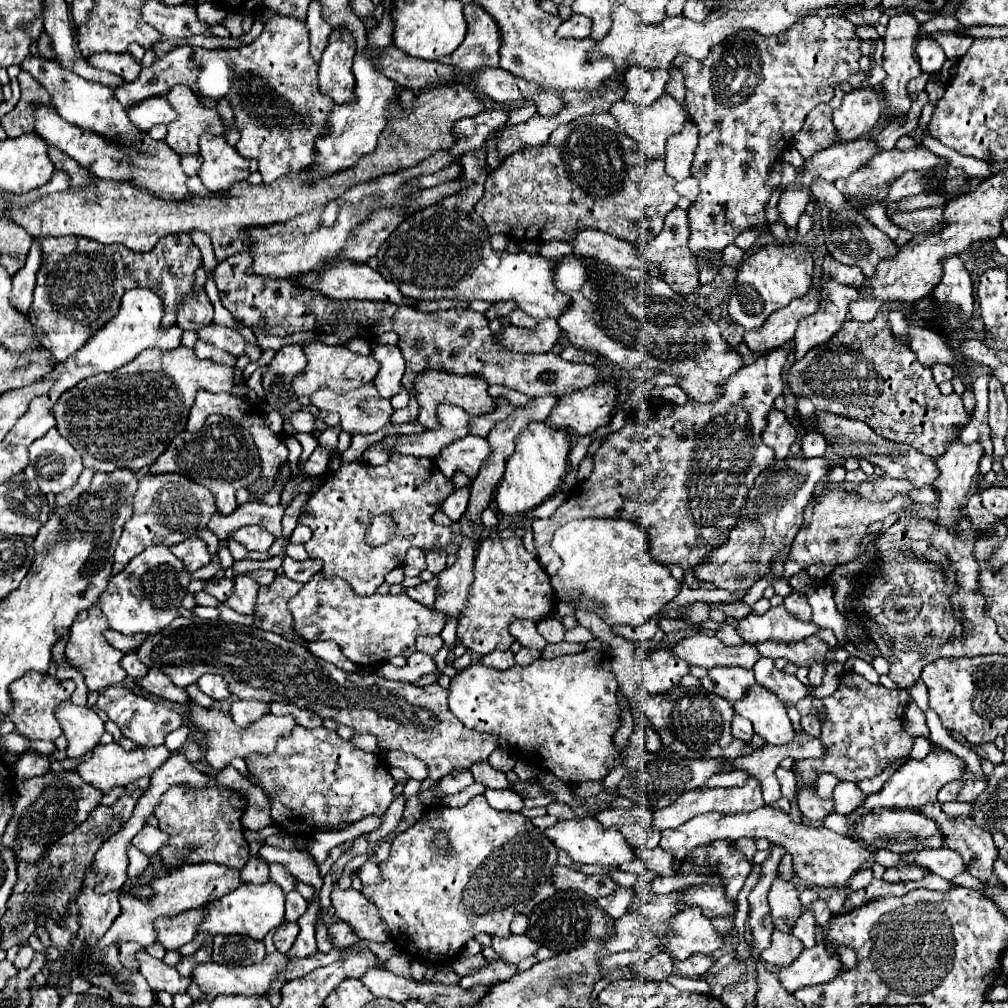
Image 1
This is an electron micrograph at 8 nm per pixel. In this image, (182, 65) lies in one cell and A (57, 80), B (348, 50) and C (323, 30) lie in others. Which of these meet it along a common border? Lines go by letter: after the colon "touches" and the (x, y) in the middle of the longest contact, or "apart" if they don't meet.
A: touches (118, 101)
B: touches (319, 88)
C: touches (309, 44)

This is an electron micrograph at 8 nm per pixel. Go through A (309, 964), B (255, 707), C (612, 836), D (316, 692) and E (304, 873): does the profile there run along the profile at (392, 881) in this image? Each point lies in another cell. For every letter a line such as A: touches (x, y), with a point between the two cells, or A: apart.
A: apart
B: apart
C: touches (550, 839)
D: touches (412, 825)
E: apart

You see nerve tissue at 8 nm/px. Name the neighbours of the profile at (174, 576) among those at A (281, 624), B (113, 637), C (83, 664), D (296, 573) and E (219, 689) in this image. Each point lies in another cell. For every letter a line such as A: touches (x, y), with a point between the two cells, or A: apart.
A: apart
B: touches (126, 633)
C: touches (102, 614)
D: apart
E: apart

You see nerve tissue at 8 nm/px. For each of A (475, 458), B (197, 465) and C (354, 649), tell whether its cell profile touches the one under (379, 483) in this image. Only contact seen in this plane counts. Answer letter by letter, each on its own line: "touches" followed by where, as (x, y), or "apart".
A: touches (439, 470)
B: apart
C: touches (348, 584)

